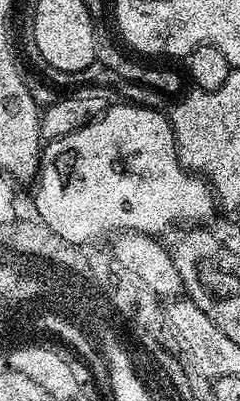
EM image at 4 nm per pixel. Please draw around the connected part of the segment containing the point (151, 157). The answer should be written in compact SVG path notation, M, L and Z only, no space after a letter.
M112 104L85 128L74 130L56 142L47 142L41 150L35 184L34 213L39 214L54 231L59 230L67 238L84 239L88 244L95 244L98 238L116 232L163 236L161 234L170 226L210 223L217 211L217 199L207 181L181 164L170 117L164 111L162 114L147 106Z

